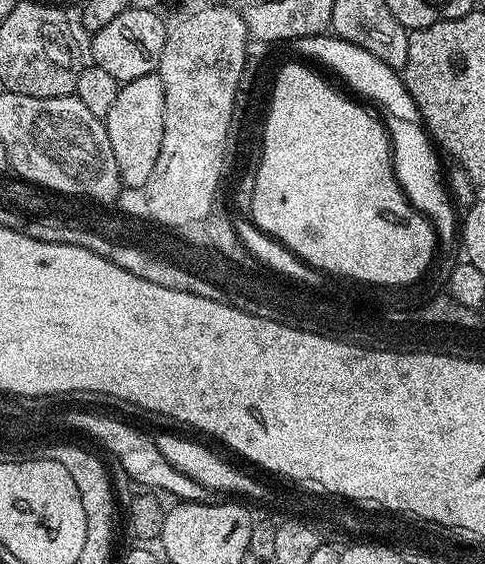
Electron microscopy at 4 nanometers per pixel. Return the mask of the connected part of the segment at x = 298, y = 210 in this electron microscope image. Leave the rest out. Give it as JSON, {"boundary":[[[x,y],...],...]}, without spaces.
{"boundary":[[[285,63],[279,68],[281,80],[277,83],[277,100],[275,101],[275,114],[269,115],[269,136],[261,141],[260,159],[257,165],[257,175],[254,177],[254,187],[248,196],[248,214],[254,226],[259,230],[269,227],[270,237],[283,246],[293,246],[295,251],[301,251],[304,259],[313,259],[318,265],[334,267],[349,275],[362,275],[371,277],[380,282],[402,282],[412,278],[425,266],[426,261],[434,262],[433,249],[437,249],[439,242],[431,222],[410,203],[400,182],[397,180],[393,168],[393,149],[389,145],[389,134],[384,122],[372,110],[364,111],[357,103],[352,103],[345,95],[340,95],[329,83],[321,79],[292,79],[293,67]]]}

